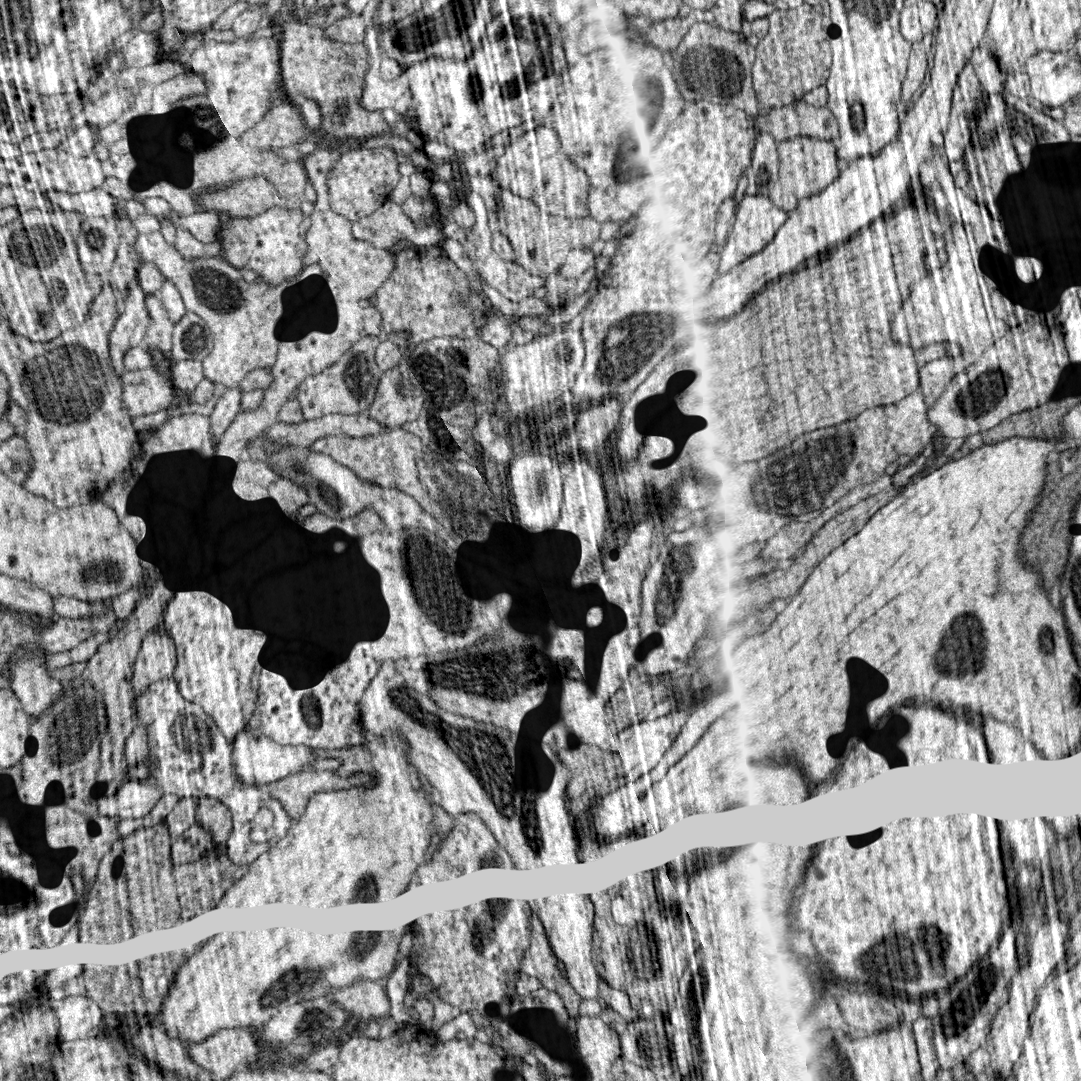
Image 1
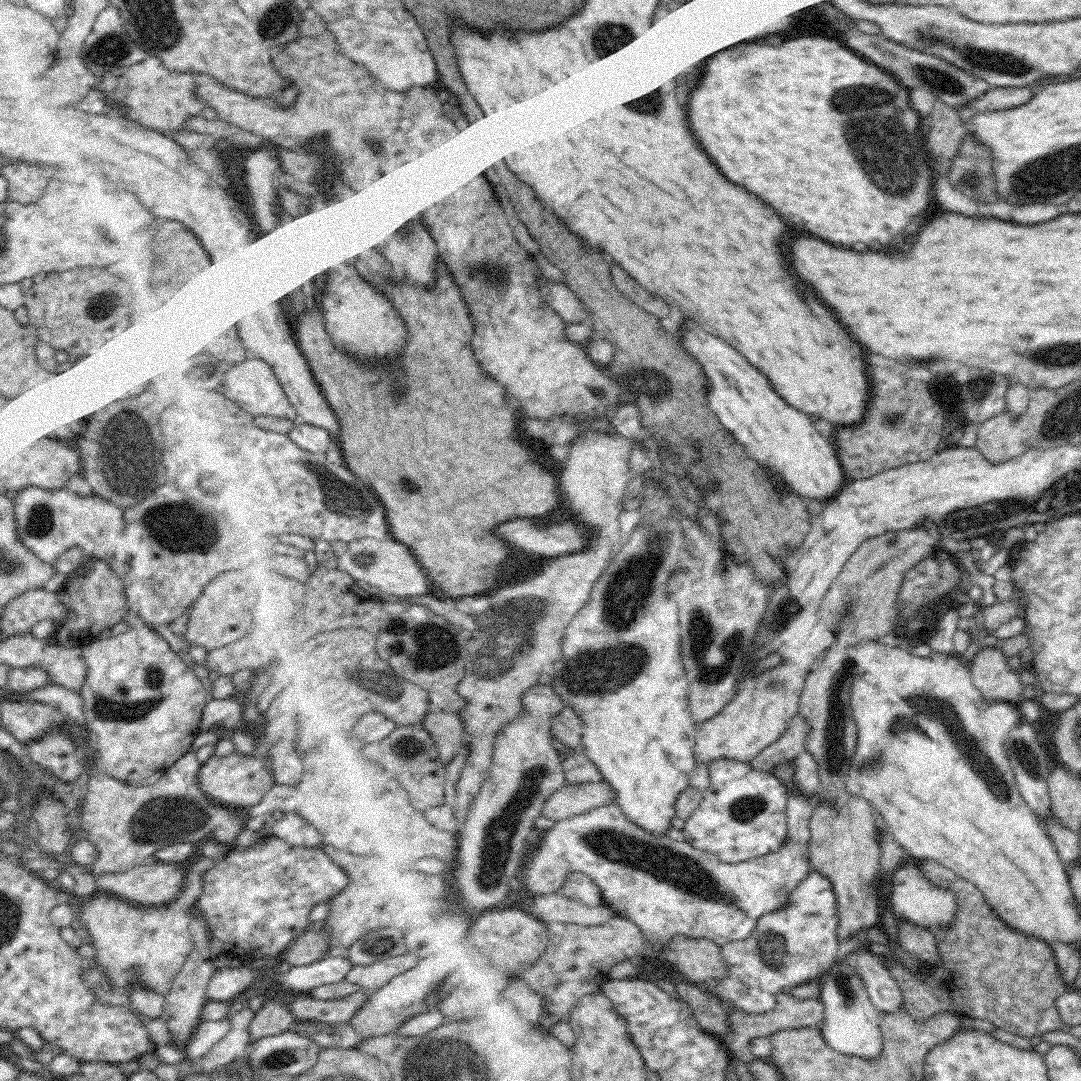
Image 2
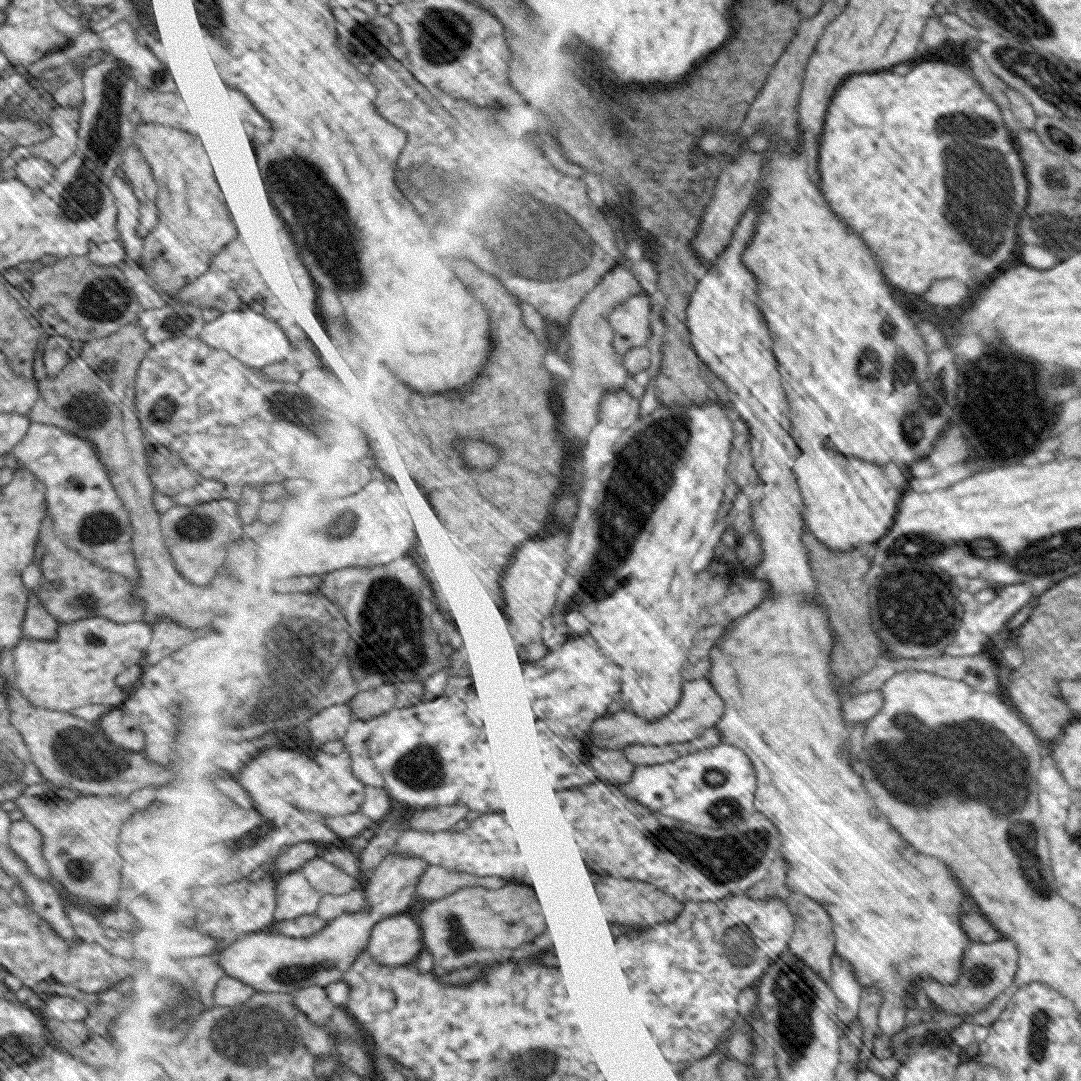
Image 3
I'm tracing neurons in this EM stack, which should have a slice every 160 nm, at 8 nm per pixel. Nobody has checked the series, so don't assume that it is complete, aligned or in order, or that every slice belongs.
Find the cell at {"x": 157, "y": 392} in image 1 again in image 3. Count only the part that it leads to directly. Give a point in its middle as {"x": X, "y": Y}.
{"x": 396, "y": 941}

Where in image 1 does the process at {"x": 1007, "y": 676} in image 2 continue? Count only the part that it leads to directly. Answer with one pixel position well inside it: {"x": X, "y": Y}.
{"x": 364, "y": 1000}

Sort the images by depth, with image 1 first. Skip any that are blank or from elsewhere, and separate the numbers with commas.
1, 2, 3

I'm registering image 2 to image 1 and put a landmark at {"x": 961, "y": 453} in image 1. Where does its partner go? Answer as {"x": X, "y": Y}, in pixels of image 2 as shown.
{"x": 447, "y": 67}

